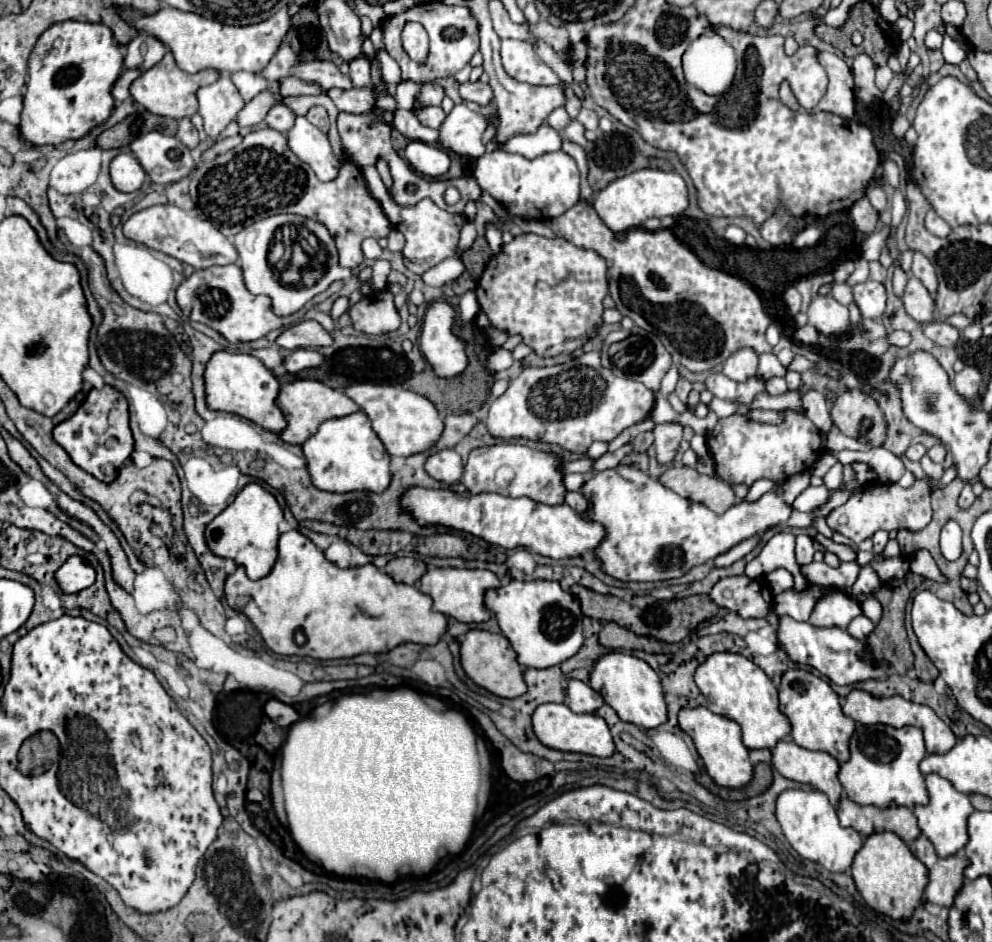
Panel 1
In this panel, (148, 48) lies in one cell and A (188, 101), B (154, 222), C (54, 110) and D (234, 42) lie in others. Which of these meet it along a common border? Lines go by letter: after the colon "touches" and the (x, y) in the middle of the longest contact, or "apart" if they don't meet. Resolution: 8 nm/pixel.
A: touches (155, 63)
B: apart
C: touches (123, 59)
D: touches (155, 37)

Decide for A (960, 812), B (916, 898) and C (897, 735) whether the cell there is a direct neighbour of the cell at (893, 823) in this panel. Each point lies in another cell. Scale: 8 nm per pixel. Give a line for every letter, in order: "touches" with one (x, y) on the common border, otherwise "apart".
A: touches (917, 821)
B: touches (892, 833)
C: touches (875, 805)

